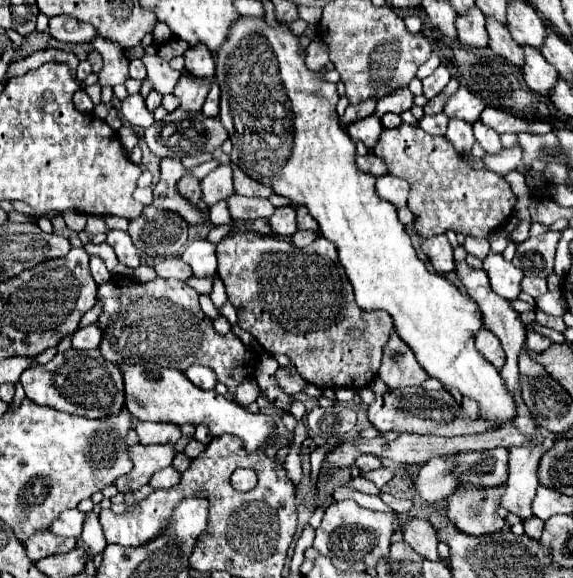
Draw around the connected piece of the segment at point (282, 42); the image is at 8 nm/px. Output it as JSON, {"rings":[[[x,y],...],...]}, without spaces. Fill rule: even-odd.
{"rings":[[[239,17],[215,57],[215,79],[221,87],[219,119],[229,131],[233,151],[231,163],[241,167],[249,177],[273,187],[277,195],[291,199],[293,205],[305,203],[309,213],[317,219],[325,239],[333,241],[339,251],[339,261],[355,289],[355,301],[365,311],[383,309],[393,317],[401,339],[413,349],[419,365],[429,377],[439,379],[445,387],[457,387],[479,403],[479,413],[485,419],[509,421],[515,415],[515,403],[505,391],[503,379],[495,367],[475,347],[475,333],[483,327],[483,317],[473,299],[463,295],[453,283],[441,275],[425,269],[417,257],[405,225],[397,219],[397,209],[381,199],[375,191],[371,173],[363,173],[355,165],[355,143],[341,127],[335,105],[339,101],[337,85],[325,81],[323,71],[309,71],[305,65],[305,51],[299,47],[299,37],[283,23],[267,25],[263,17]]]}

